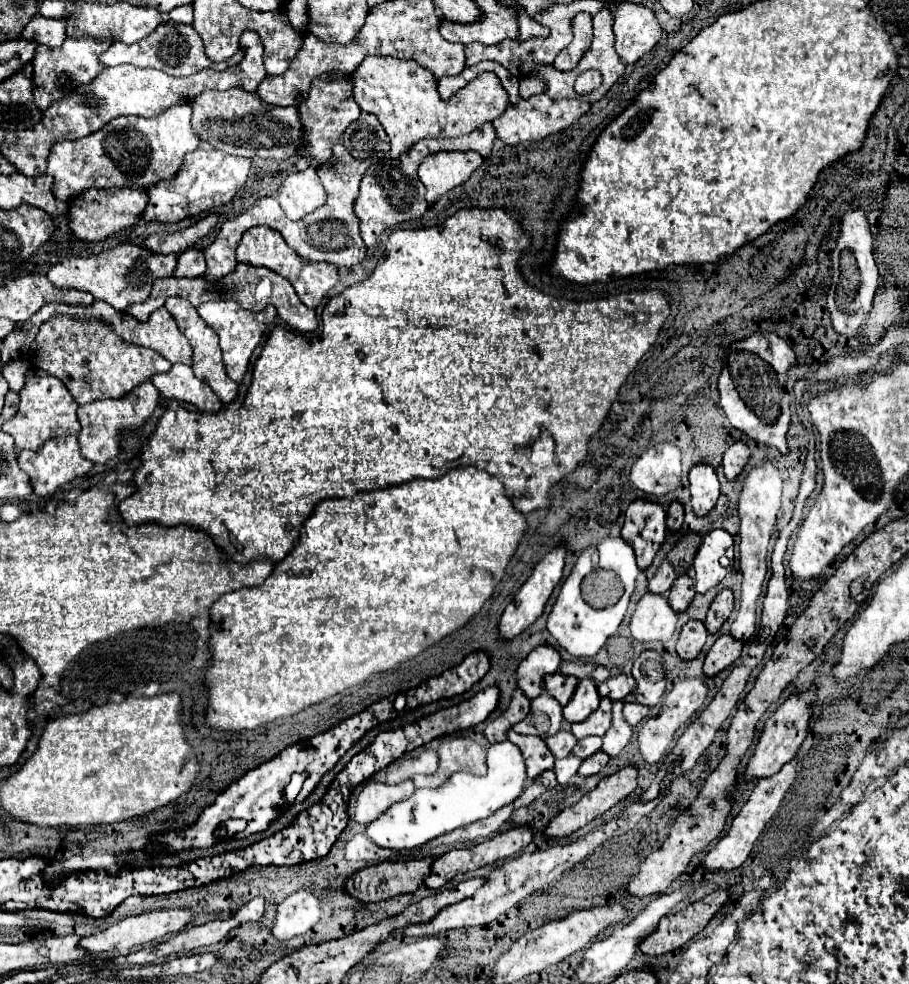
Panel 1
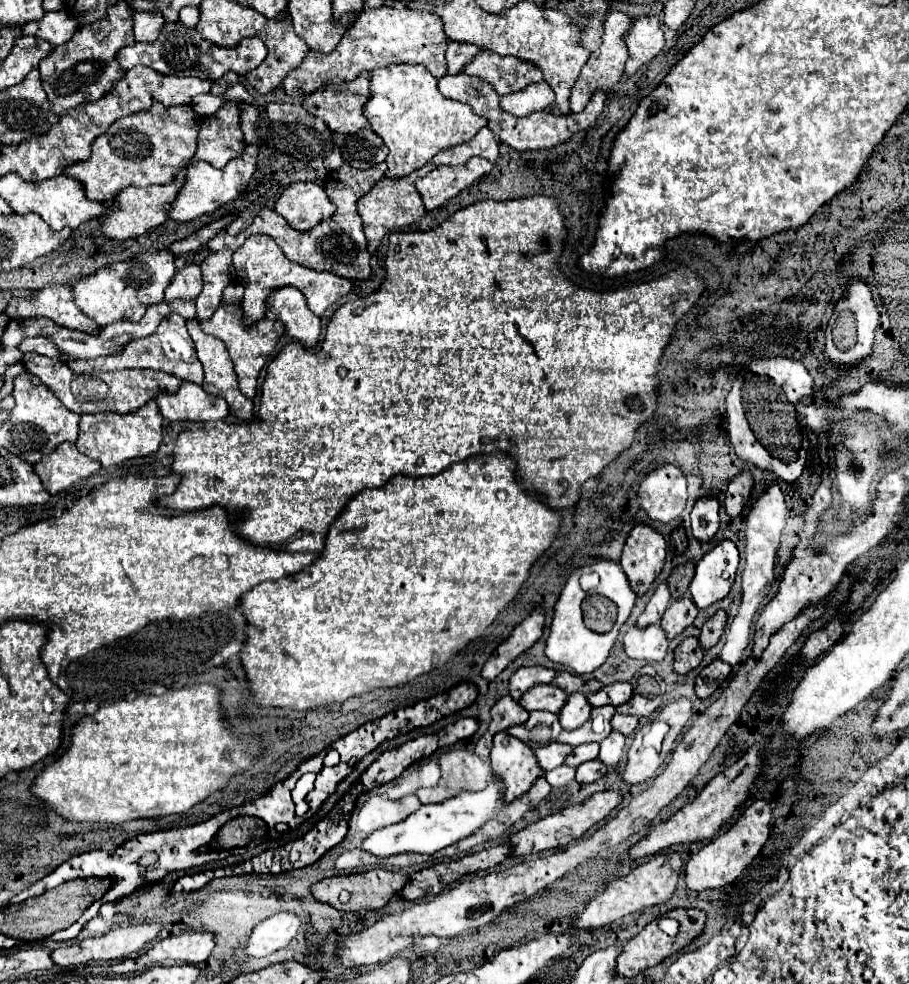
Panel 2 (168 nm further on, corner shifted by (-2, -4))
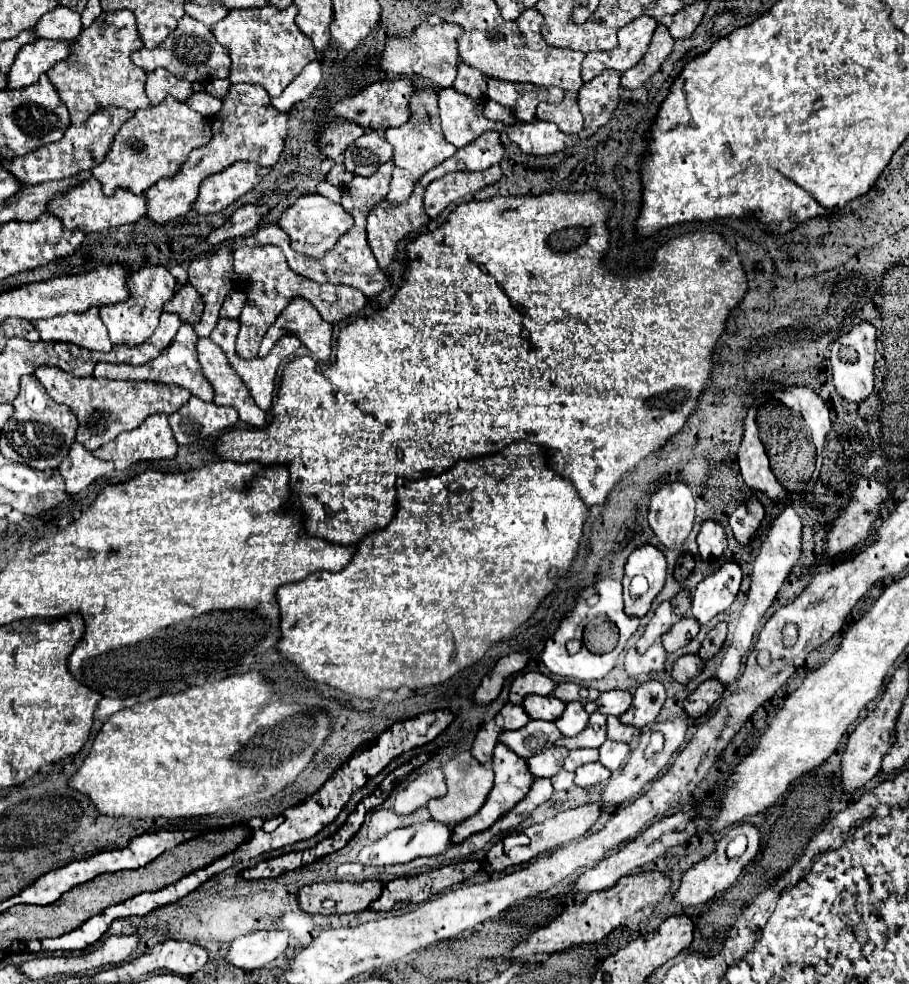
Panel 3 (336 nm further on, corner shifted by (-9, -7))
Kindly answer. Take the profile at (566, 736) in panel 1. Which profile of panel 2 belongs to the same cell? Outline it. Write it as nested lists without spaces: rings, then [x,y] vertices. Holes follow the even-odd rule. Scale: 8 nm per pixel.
[[[549,742],[545,746],[535,748],[535,756],[537,756],[539,766],[547,772],[547,770],[553,770],[553,768],[561,766],[565,762],[565,758],[571,754],[571,750],[573,750],[573,746],[569,746],[569,744]]]

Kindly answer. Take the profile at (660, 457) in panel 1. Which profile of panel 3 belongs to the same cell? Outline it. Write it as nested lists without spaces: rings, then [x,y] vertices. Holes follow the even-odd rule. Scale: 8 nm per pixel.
[[[684,483],[662,485],[650,501],[648,523],[666,549],[684,545],[694,523],[694,497]]]

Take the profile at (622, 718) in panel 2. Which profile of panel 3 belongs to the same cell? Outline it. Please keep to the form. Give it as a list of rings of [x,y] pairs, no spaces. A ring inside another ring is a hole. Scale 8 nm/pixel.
[[[612,715],[606,717],[606,727],[608,727],[606,737],[612,739],[612,741],[622,741],[622,743],[630,743],[630,741],[632,741],[632,735],[634,735],[634,731],[636,731],[636,729],[632,729],[630,725],[620,723],[618,717],[612,717]]]

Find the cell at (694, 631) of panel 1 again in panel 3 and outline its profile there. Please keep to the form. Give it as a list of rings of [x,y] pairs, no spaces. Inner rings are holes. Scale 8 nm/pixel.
[[[688,653],[688,655],[680,657],[680,659],[674,663],[672,677],[674,677],[678,683],[686,685],[686,683],[690,683],[690,681],[702,671],[702,667],[704,667],[704,661],[700,661],[698,655]]]

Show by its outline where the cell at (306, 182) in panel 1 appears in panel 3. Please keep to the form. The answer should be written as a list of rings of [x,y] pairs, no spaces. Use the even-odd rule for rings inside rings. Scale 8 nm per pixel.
[[[304,195],[292,207],[286,209],[278,225],[288,233],[290,247],[294,251],[310,257],[324,257],[324,253],[332,249],[332,245],[336,245],[336,241],[352,227],[352,223],[352,215],[344,211],[342,205],[332,203],[322,195]]]

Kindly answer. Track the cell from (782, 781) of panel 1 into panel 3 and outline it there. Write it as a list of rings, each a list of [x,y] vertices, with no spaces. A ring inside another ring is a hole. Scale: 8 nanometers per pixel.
[[[740,825],[740,827],[736,827],[730,835],[726,835],[722,841],[718,841],[718,845],[716,845],[716,849],[714,849],[712,855],[708,855],[706,859],[702,859],[700,863],[696,863],[694,867],[690,867],[690,869],[682,875],[680,889],[674,893],[674,901],[676,901],[680,907],[686,909],[686,907],[692,907],[692,905],[706,903],[706,901],[710,901],[716,893],[726,891],[726,889],[738,879],[738,875],[743,873],[745,867],[750,863],[750,859],[758,853],[758,847],[760,847],[760,831],[758,831],[758,827],[754,827],[754,825]],[[736,833],[744,833],[744,835],[748,837],[748,847],[746,847],[744,855],[740,855],[740,857],[736,857],[736,859],[730,861],[730,859],[726,857],[726,845],[728,845],[728,841],[732,839],[732,835],[736,835]]]

